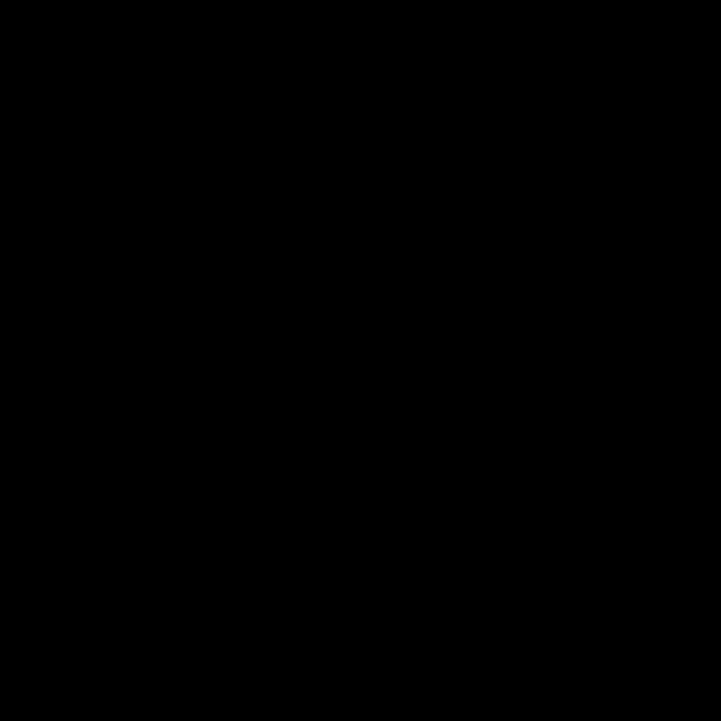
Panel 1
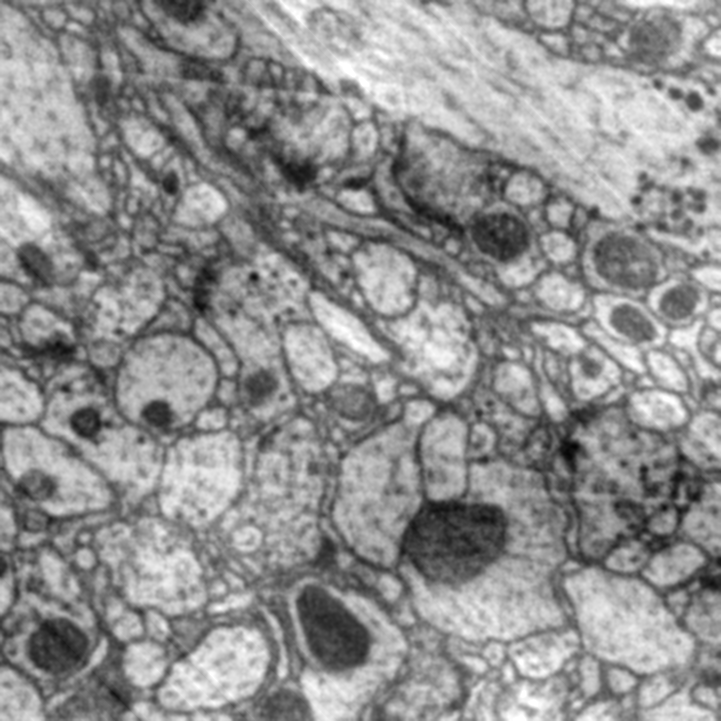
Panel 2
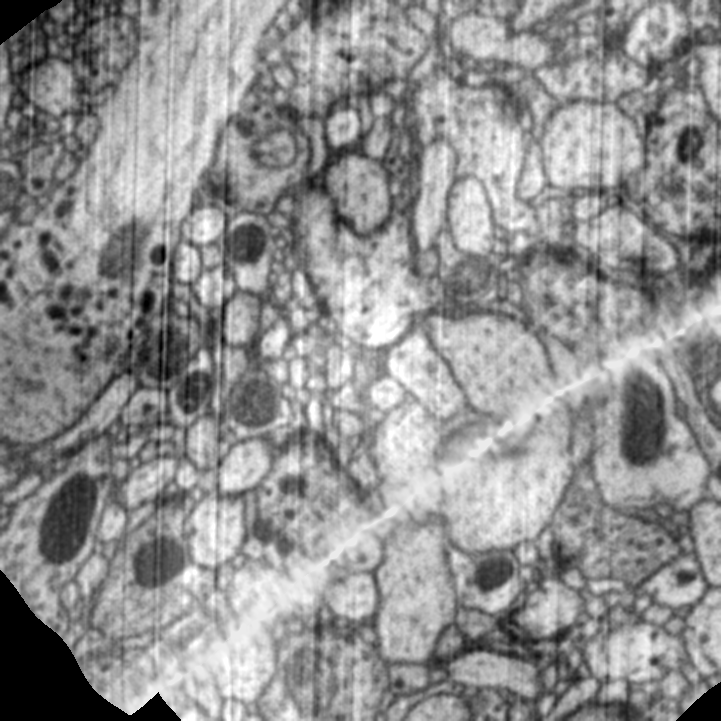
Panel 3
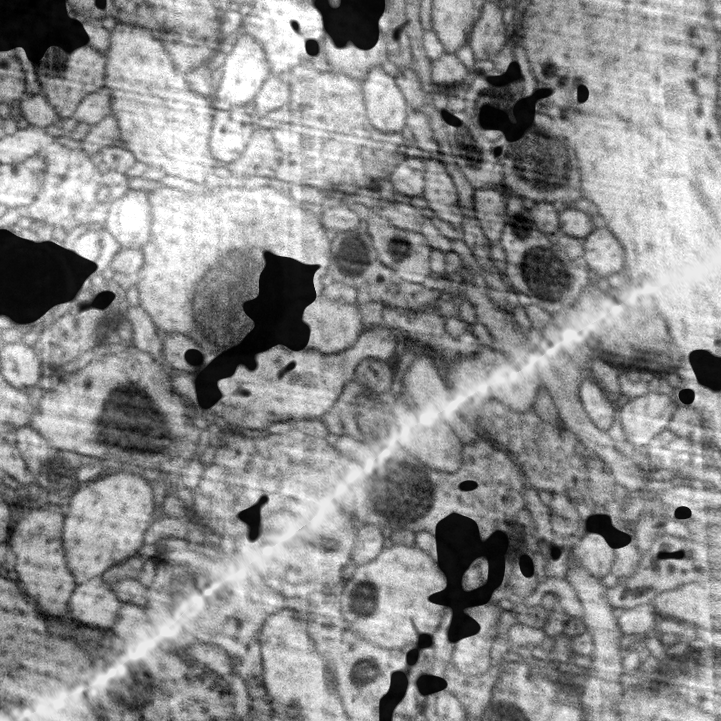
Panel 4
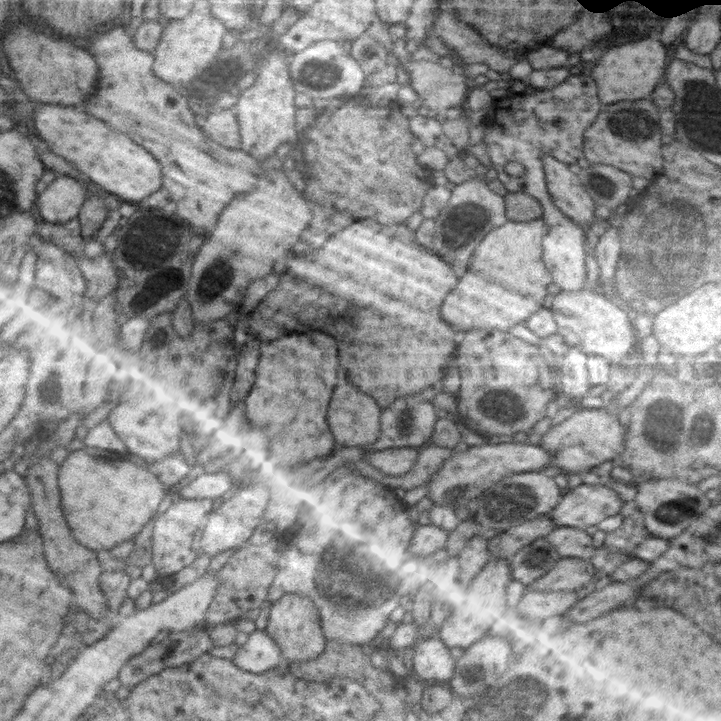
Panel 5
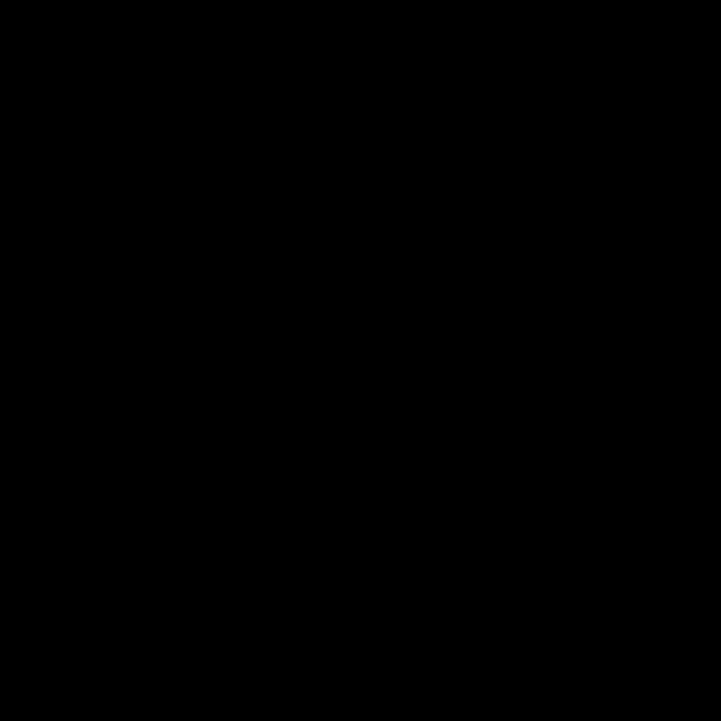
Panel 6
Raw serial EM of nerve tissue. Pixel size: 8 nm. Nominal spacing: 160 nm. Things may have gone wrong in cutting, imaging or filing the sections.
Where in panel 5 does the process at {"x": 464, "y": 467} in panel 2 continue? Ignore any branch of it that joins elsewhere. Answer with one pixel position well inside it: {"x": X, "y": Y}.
{"x": 352, "y": 419}

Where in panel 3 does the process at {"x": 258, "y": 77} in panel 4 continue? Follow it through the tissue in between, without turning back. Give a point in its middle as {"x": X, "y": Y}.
{"x": 356, "y": 599}

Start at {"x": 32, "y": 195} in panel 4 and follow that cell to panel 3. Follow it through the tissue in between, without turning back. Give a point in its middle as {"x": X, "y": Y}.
{"x": 481, "y": 669}

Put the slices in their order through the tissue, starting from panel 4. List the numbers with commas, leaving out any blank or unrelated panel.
4, 2, 3, 5

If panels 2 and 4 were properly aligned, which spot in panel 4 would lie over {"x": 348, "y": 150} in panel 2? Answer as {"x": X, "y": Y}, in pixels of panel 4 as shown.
{"x": 647, "y": 423}

